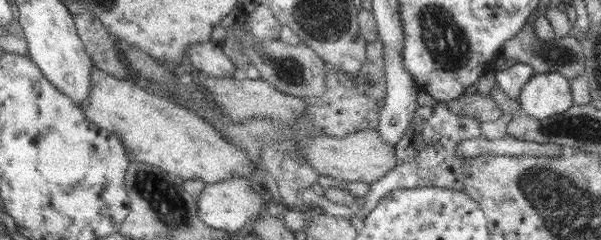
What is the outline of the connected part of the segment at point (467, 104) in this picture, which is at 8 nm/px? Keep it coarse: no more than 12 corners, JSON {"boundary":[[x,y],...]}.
{"boundary":[[489,95],[462,96],[445,104],[451,113],[494,122],[502,111]]}

